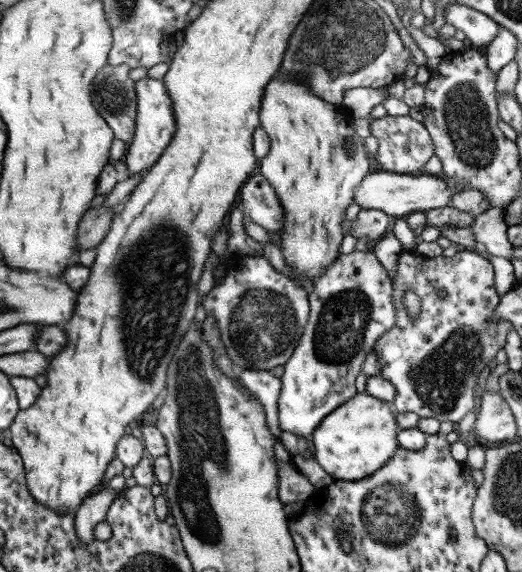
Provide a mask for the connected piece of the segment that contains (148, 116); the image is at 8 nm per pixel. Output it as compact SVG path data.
M147 76L137 81L136 88L139 92L138 130L134 142L127 145L124 158L127 168L131 171L130 176L142 173L144 170L150 171L156 166L179 132L175 99L171 97L172 92L168 91L168 83L165 79L156 80Z

